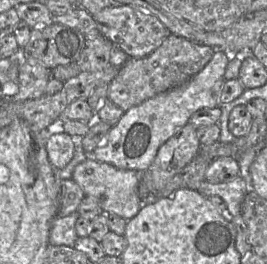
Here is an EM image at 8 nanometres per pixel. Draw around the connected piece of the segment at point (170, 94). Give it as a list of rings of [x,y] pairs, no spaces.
[[[215,50],[205,67],[188,81],[125,111],[91,156],[95,160],[111,164],[119,169],[145,171],[159,148],[181,130],[195,112],[220,107],[219,99],[228,62],[225,52]]]

